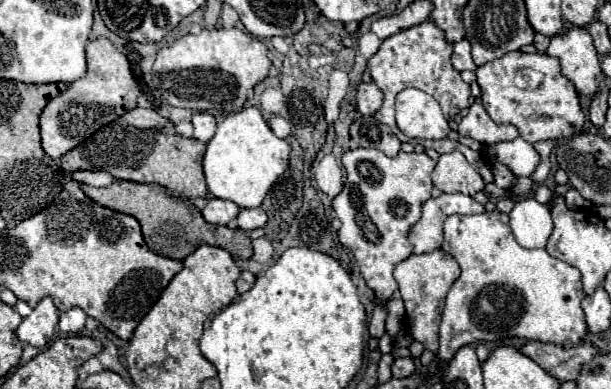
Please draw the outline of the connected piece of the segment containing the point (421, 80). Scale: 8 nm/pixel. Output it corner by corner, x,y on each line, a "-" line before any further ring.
425,20
425,22
417,24
417,26
399,30
397,34
391,34
389,38
385,38
383,44
379,46
379,50
367,62
373,82
385,94
385,102
383,102
381,110
375,114
375,118
379,122
387,124
401,142
411,142
414,145
420,144
425,146
425,148
433,148
439,154
447,154
451,150
458,150
469,163
480,169
483,164
480,152
474,151
460,142
451,141
449,138
431,140
430,142
425,139
409,139
395,124
395,96
397,96
397,92
401,92
403,88
409,88
409,86
419,88
419,90
431,94
441,104
445,118
453,118
463,108
469,108
473,104
473,96
471,96
469,84
465,84
461,80
461,74
457,70
453,70
453,66
451,66
451,52
453,52
453,44
445,40
443,32
431,20

